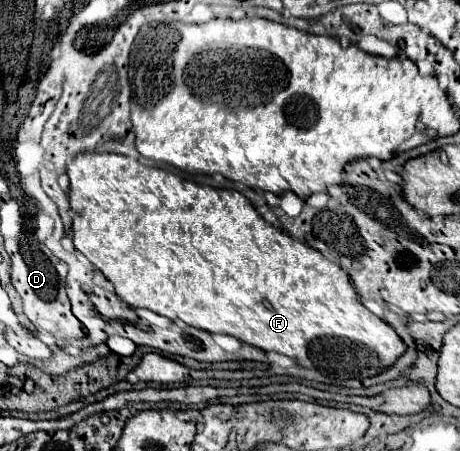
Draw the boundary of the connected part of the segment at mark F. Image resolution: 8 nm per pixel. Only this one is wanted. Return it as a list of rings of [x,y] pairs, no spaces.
[[[78,153],[74,161],[68,165],[68,177],[70,177],[70,207],[76,213],[74,223],[72,223],[72,233],[74,233],[74,247],[98,269],[104,273],[104,277],[114,285],[116,295],[126,301],[130,307],[140,309],[146,307],[158,315],[164,315],[172,321],[184,321],[186,325],[200,327],[210,333],[226,333],[232,335],[248,345],[254,345],[262,351],[276,351],[280,355],[290,357],[294,363],[308,367],[308,369],[318,369],[324,375],[330,377],[340,377],[340,379],[364,379],[378,375],[384,371],[388,365],[392,365],[406,349],[406,345],[400,341],[400,337],[394,333],[394,329],[370,313],[356,297],[356,291],[350,283],[350,277],[340,269],[340,265],[328,261],[322,257],[316,249],[312,249],[306,243],[300,243],[298,239],[290,237],[282,229],[266,223],[254,205],[238,191],[228,191],[228,189],[216,189],[216,187],[200,187],[194,181],[186,181],[166,169],[158,167],[144,167],[132,157],[126,155],[116,155],[116,153]]]

